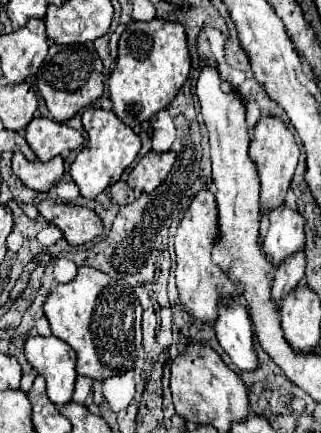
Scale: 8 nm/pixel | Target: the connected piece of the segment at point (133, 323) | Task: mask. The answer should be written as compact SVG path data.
M79 266L77 276L67 284L57 284L45 304L45 316L51 326L51 334L65 340L77 352L77 374L89 376L93 380L105 380L109 376L133 370L137 350L141 348L141 304L131 286L115 280L95 268Z

